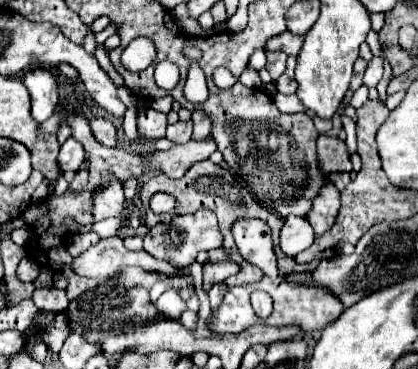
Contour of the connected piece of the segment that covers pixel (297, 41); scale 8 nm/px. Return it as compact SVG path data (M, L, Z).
M283 32L279 36L273 36L267 42L267 50L283 50L287 56L297 56L301 46L303 46L303 36L297 36L291 32Z

